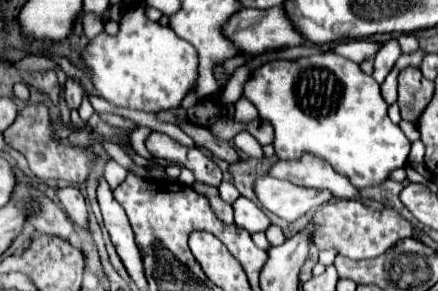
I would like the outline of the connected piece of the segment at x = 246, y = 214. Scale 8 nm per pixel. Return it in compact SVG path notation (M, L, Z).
M238 197L234 201L234 223L250 233L256 233L256 231L266 231L266 227L270 225L270 219L250 199Z

